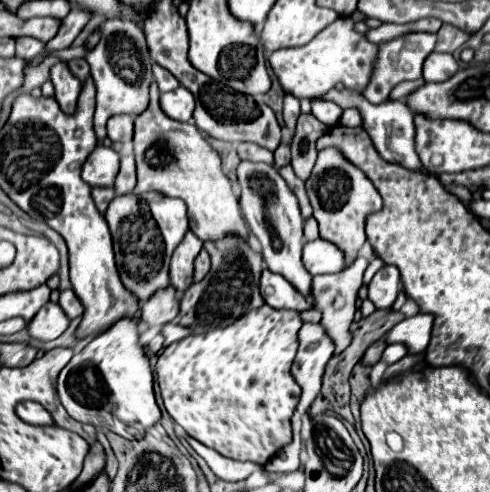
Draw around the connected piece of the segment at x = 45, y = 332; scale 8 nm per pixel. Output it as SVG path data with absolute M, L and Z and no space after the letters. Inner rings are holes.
M48 302L36 316L34 320L28 324L28 332L32 338L48 342L58 338L66 328L68 328L70 320L64 314L64 310L60 310L58 304Z

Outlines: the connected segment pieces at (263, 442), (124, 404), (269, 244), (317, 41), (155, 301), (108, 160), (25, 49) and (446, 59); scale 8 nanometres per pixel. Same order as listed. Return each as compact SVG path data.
M264 304L238 318L226 328L214 328L208 334L190 334L168 346L156 362L156 380L168 414L192 438L214 448L226 458L266 464L280 448L292 440L290 418L300 400L300 386L292 380L290 366L298 350L298 330L302 326L296 310L276 310Z
M122 318L108 330L96 334L58 376L56 392L66 412L84 424L106 428L128 440L140 438L146 428L160 420L160 408L154 400L154 376L138 344L138 320Z
M242 160L236 168L236 174L238 174L238 184L242 188L240 206L248 222L250 234L254 234L262 244L262 254L264 254L264 262L268 264L268 270L284 276L300 294L310 298L312 276L302 264L304 220L300 216L296 196L292 194L292 190L288 190L284 178L280 178L278 170L274 170L270 164L264 162L256 164Z
M336 18L332 24L320 30L320 34L316 34L316 38L312 38L308 44L272 52L270 66L282 90L302 100L302 98L322 96L330 88L334 88L338 82L342 82L346 88L362 92L362 88L370 80L376 52L378 52L378 46L368 42L364 34L358 34L354 30L352 18Z
M172 286L158 290L148 302L142 304L140 332L150 328L162 328L164 324L176 320L178 316L178 296Z
M96 146L84 162L82 178L90 186L114 186L118 174L118 152L108 146Z
M18 38L16 40L16 56L20 56L22 60L30 60L36 54L40 54L42 50L44 50L44 44L34 38Z
M432 52L424 62L424 80L426 82L444 82L458 72L458 62L452 54Z

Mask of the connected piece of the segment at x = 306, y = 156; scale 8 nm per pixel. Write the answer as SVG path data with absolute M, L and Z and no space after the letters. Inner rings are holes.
M302 114L298 118L298 126L296 126L296 134L290 142L292 148L292 168L294 174L300 180L308 180L308 174L312 174L312 166L316 164L316 140L326 132L328 128L318 122L312 114L306 116Z

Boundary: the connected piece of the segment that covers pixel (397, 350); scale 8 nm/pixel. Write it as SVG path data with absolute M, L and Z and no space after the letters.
M390 344L390 346L386 346L386 350L384 350L384 354L382 354L382 360L384 360L386 364L394 364L394 362L398 362L400 358L404 358L406 354L408 354L408 350L406 350L404 344Z

